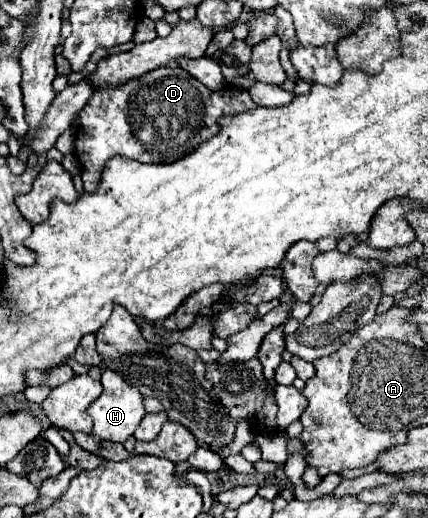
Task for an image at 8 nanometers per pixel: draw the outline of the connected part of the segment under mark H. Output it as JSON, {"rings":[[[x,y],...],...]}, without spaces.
{"rings":[[[110,370],[102,372],[102,386],[104,386],[102,396],[88,406],[88,414],[94,420],[92,434],[98,436],[98,438],[102,438],[102,440],[124,442],[128,436],[134,434],[134,430],[138,428],[140,420],[146,414],[146,410],[142,406],[142,394],[138,392],[138,388],[130,386],[128,382],[124,382],[122,378],[118,378],[118,374],[114,374]]]}

